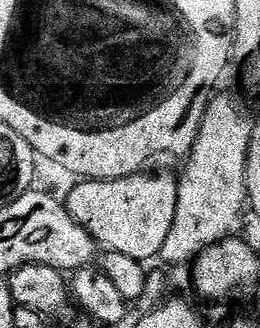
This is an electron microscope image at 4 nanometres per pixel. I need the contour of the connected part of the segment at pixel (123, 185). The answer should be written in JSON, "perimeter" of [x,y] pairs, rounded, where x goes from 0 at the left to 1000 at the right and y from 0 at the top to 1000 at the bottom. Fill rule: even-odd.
{"perimeter":[[[531,524],[500,540],[312,549],[254,610],[254,640],[365,738],[538,799],[600,790],[658,707],[685,622],[685,546]]]}

